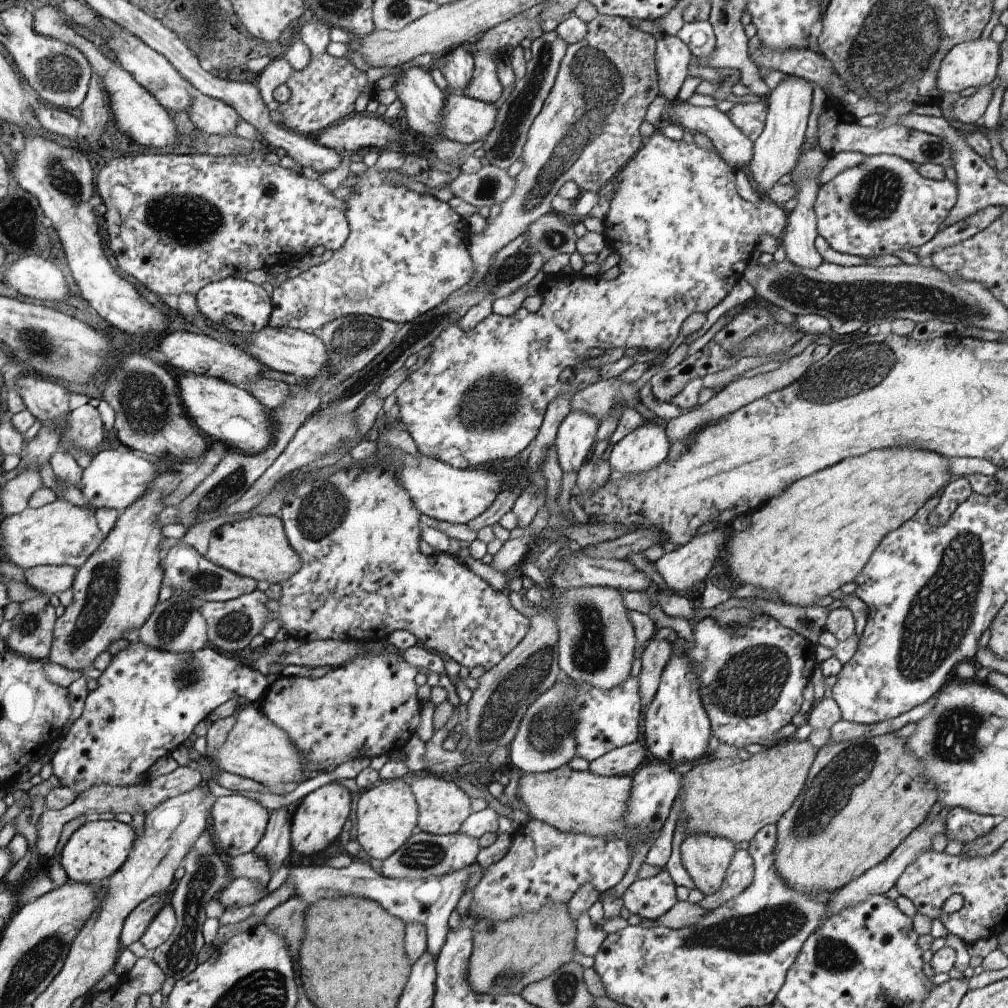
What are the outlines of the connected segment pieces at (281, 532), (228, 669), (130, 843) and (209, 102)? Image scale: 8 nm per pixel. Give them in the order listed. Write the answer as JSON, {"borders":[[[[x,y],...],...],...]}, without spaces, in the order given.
{"borders":[[[[253,515],[237,522],[224,523],[211,533],[209,541],[205,557],[210,562],[256,581],[281,583],[302,568],[302,558],[292,548],[283,520],[278,515]]],[[[140,640],[112,656],[110,664],[95,681],[97,687],[88,692],[82,715],[73,722],[70,732],[49,759],[54,776],[62,784],[61,791],[65,793],[69,788],[75,798],[94,784],[134,784],[138,776],[148,774],[150,766],[158,758],[167,757],[176,746],[190,738],[190,734],[194,734],[192,730],[214,708],[236,696],[255,703],[268,686],[266,676],[258,670],[242,666],[242,662],[238,664],[235,658],[227,658],[210,644],[196,652],[170,652],[152,648]]],[[[117,819],[91,821],[71,834],[61,852],[60,862],[68,880],[99,884],[114,875],[120,866],[127,862],[132,848],[134,848],[134,830],[130,826],[124,826],[124,823]]],[[[194,92],[188,117],[200,132],[212,136],[230,136],[238,126],[238,114],[232,105],[211,96]]]]}

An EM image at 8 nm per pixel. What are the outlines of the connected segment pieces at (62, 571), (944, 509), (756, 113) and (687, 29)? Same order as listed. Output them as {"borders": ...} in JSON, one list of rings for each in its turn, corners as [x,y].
{"borders":[[[[44,565],[25,569],[24,578],[34,590],[51,597],[72,588],[76,572],[78,572],[78,569],[74,566]]],[[[954,476],[941,490],[939,503],[928,515],[928,524],[938,526],[945,524],[959,504],[962,504],[971,495],[970,482],[965,476]]],[[[763,97],[756,103],[736,103],[726,116],[732,120],[736,128],[740,128],[752,142],[762,134],[766,122],[768,101]]],[[[709,21],[684,23],[682,30],[674,35],[676,41],[682,41],[690,52],[698,58],[708,58],[716,48],[716,36]]]]}

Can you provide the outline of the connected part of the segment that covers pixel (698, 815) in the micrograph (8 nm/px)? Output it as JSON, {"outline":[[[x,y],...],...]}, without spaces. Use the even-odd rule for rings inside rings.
{"outline":[[[785,739],[779,744],[752,754],[749,759],[736,758],[715,759],[705,764],[694,764],[692,770],[684,774],[683,786],[680,788],[682,811],[679,816],[686,818],[685,834],[690,832],[710,832],[724,836],[732,842],[746,842],[755,838],[767,825],[776,824],[784,815],[800,792],[804,790],[806,777],[819,750],[808,740]]]}

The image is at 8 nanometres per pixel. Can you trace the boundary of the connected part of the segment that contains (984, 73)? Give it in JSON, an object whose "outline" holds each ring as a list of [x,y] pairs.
{"outline":[[[991,37],[988,40],[979,38],[972,42],[957,44],[942,58],[938,76],[936,76],[936,88],[945,94],[948,92],[961,92],[964,88],[983,87],[990,85],[998,74],[998,64],[1000,64],[1000,46]]]}

